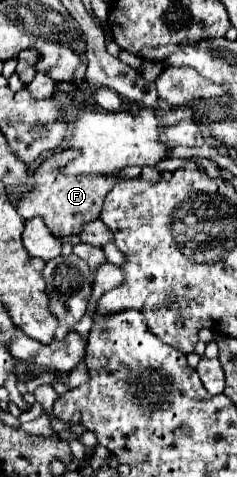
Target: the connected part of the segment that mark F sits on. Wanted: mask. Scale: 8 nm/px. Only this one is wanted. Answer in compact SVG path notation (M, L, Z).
M60 150L60 152L52 152L36 170L34 176L38 178L38 182L28 190L22 192L18 202L16 202L16 210L24 220L32 220L34 216L40 216L44 220L44 224L48 226L48 230L56 236L56 238L68 238L68 236L78 236L82 226L88 222L94 222L96 218L100 218L102 212L102 202L104 196L108 194L108 190L112 190L112 186L116 184L116 174L100 174L100 176L62 176L58 172L58 168L62 168L68 160L76 158L78 154L72 150Z

